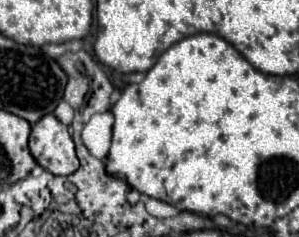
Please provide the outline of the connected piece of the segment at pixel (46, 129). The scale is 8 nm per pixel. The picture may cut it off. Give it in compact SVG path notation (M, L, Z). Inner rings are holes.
M47 114L37 124L33 124L29 148L37 164L51 174L69 176L79 168L75 142L69 134L69 128L53 114Z

